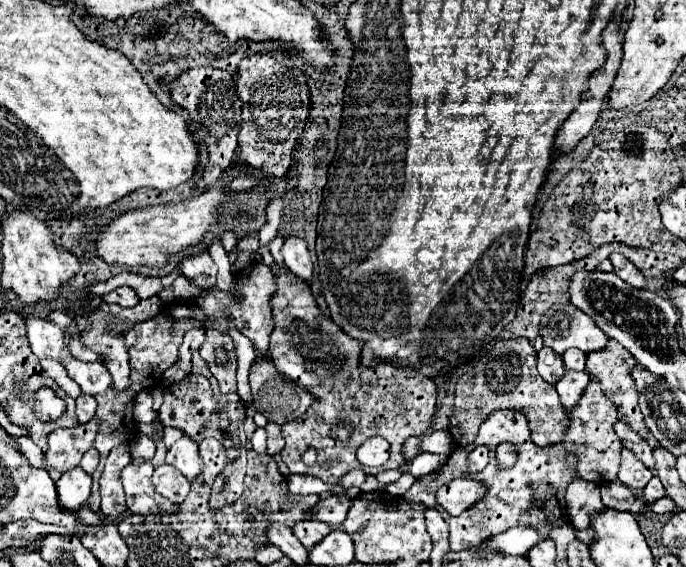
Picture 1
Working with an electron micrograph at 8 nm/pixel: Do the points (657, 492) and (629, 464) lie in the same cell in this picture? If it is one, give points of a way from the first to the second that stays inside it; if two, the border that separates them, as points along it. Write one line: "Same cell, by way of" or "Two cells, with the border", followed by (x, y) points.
Two cells, with the border (640, 492), (643, 490), (643, 487), (647, 486), (647, 483), (649, 483), (649, 481), (654, 477), (655, 473)

